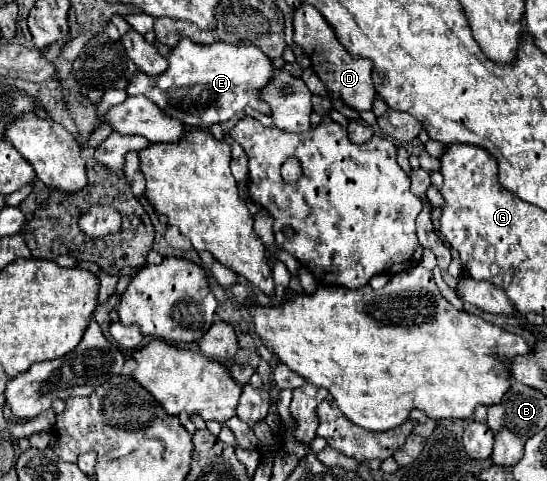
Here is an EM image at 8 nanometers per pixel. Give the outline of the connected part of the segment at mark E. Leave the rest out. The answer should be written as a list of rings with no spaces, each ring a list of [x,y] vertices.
[[[181,38],[181,42],[169,52],[167,62],[167,70],[159,76],[135,72],[125,92],[129,96],[149,98],[161,110],[165,110],[165,114],[183,122],[185,126],[209,128],[215,122],[229,120],[247,106],[265,114],[269,110],[269,106],[259,102],[257,90],[269,82],[273,66],[271,60],[257,50],[257,46],[233,46],[223,42],[201,46],[189,38]]]

